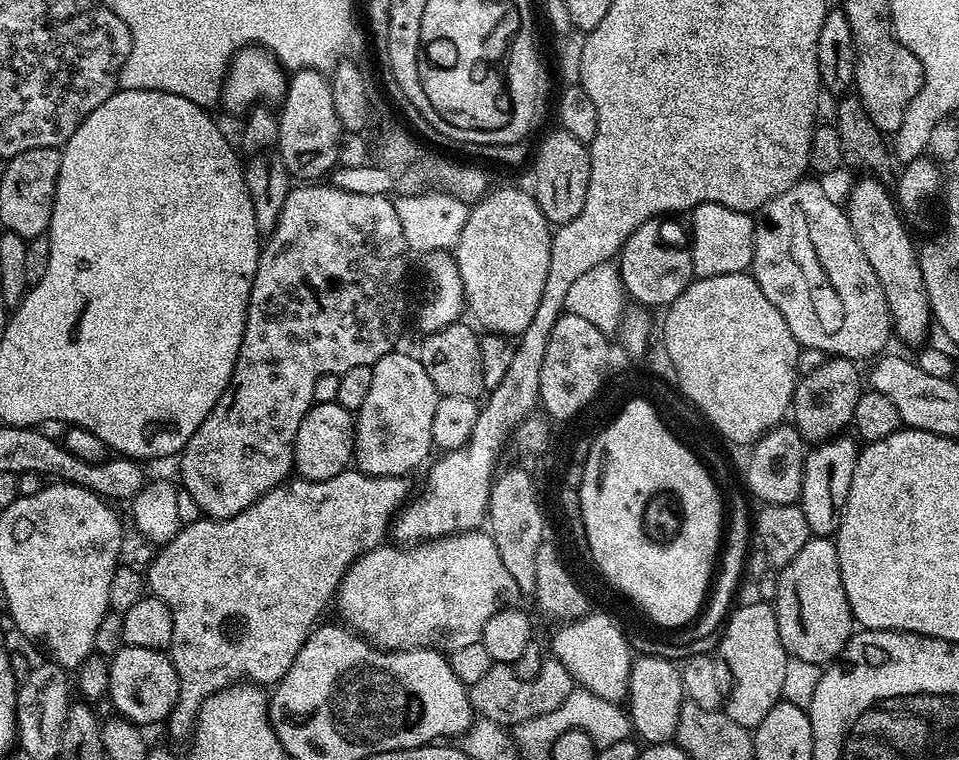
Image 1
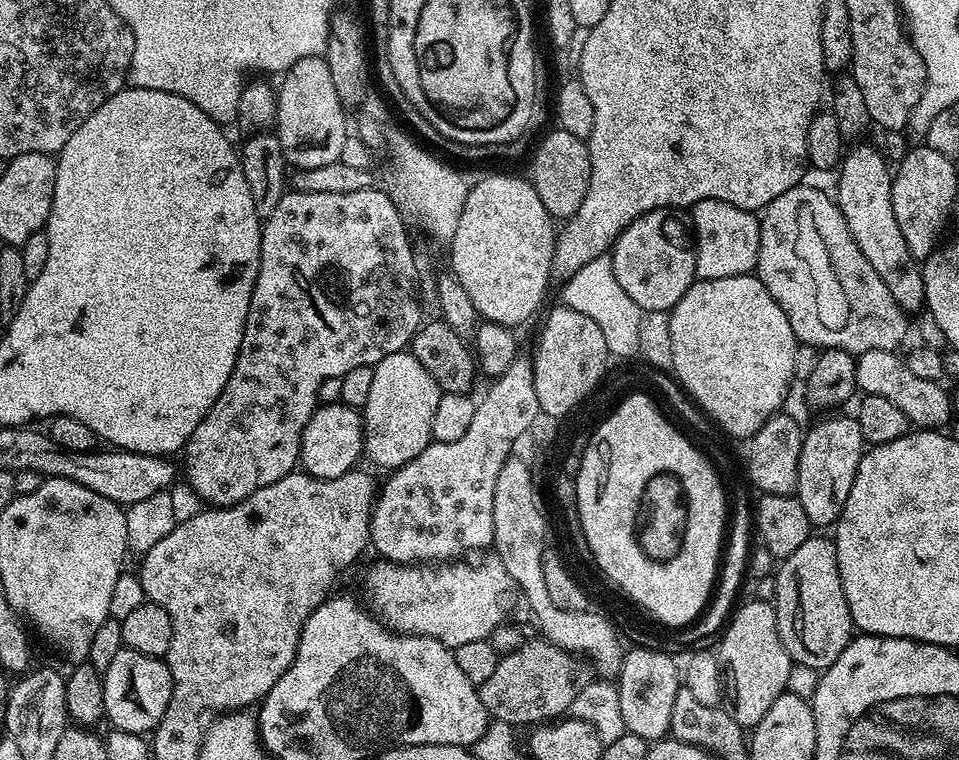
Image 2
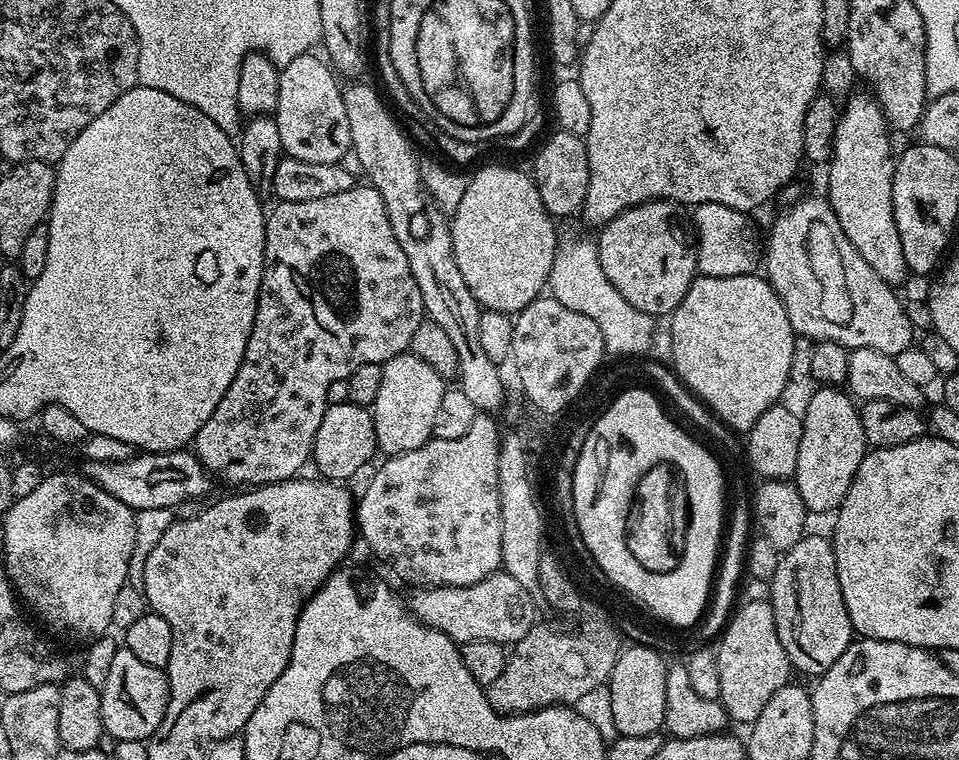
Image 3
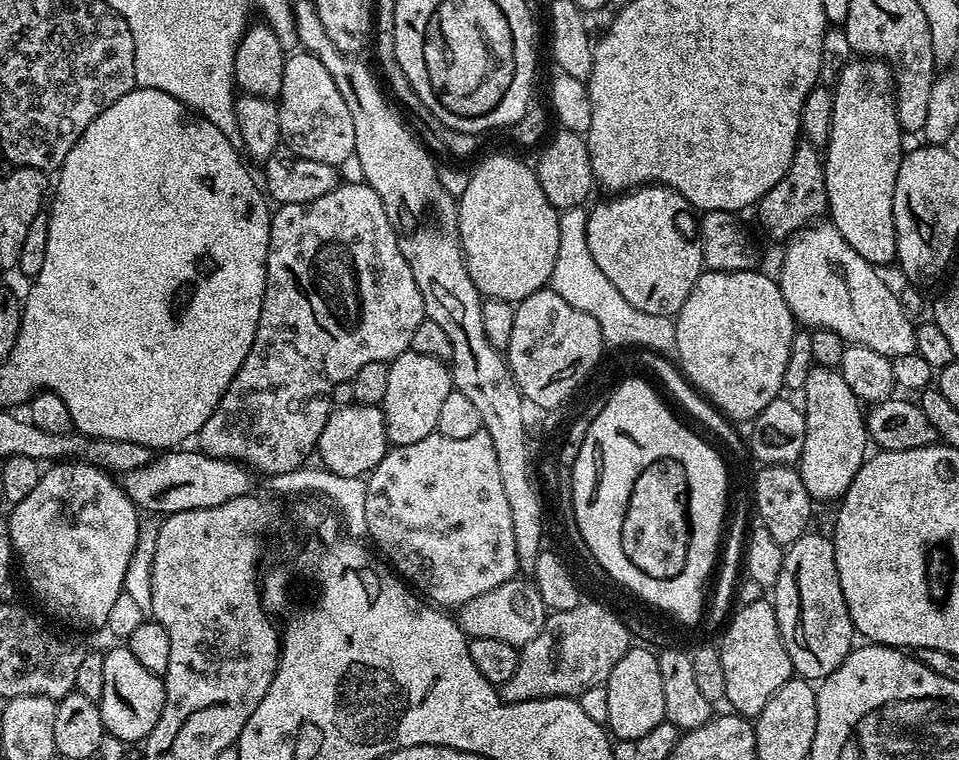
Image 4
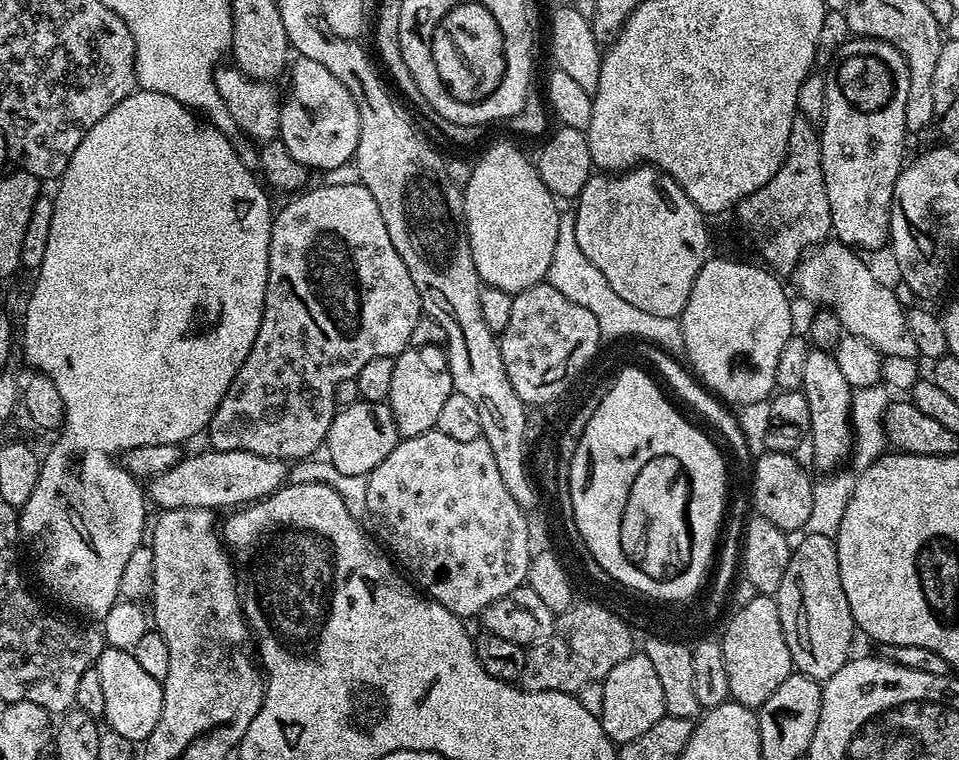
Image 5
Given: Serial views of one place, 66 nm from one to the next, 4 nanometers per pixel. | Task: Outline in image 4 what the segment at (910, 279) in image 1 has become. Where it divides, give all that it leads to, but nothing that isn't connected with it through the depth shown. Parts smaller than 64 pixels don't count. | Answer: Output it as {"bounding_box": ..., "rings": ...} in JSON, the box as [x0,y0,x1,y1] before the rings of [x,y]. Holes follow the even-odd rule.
{"bounding_box":[823,58,902,266],"rings":[[[853,58],[845,64],[832,92],[833,122],[823,153],[830,223],[877,266],[896,259],[896,227],[892,199],[900,169],[902,129],[896,113],[896,81],[892,69],[875,58]]]}

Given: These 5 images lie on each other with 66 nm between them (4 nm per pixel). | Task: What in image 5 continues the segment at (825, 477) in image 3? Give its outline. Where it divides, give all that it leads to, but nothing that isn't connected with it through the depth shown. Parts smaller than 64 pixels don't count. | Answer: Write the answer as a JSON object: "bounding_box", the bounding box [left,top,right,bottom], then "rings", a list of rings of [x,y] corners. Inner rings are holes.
{"bounding_box":[801,349,854,474],"rings":[[[809,349],[801,392],[810,406],[810,445],[812,460],[821,468],[821,473],[831,474],[841,467],[844,459],[854,452],[852,434],[852,393],[853,389],[842,375],[833,353],[820,349]]]}

